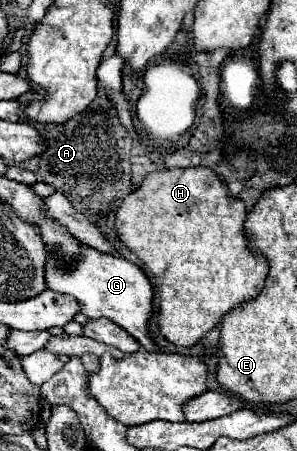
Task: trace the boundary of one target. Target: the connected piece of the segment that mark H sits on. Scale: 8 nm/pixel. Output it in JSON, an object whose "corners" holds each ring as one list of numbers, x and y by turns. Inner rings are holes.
{"corners":[[198,166,182,172,156,170,148,174,142,186,130,192,116,210,114,224,120,242,144,262,152,284,158,290,160,306,156,326,162,336,178,348,194,346,220,324,222,316,256,298,268,274,266,260,248,250,244,236,246,208,242,200,228,198,226,194,228,190,224,182,210,168]]}

